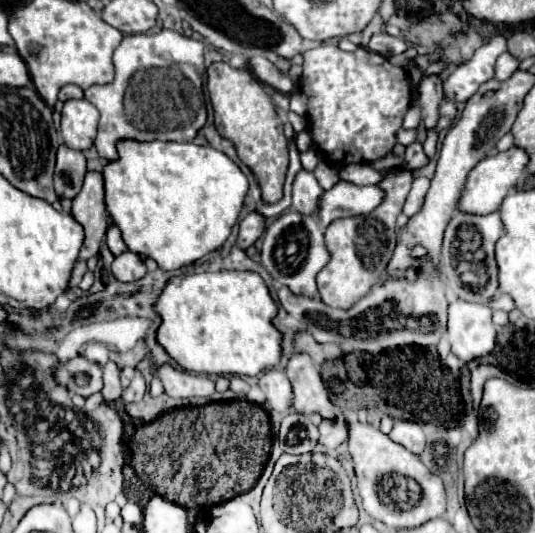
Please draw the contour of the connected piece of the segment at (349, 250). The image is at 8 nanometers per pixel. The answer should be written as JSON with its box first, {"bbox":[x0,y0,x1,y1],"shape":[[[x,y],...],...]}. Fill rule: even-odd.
{"bbox":[317,169,413,309],"shape":[[[393,169],[391,175],[379,183],[379,187],[385,189],[387,197],[373,213],[361,215],[361,217],[337,219],[327,227],[325,241],[327,241],[329,253],[331,253],[331,261],[317,275],[319,295],[325,305],[337,307],[337,309],[353,307],[363,295],[369,293],[369,289],[375,283],[379,283],[383,279],[385,269],[387,269],[391,255],[395,251],[395,245],[397,245],[395,219],[403,209],[411,183],[413,183],[413,177],[409,171]]]}

